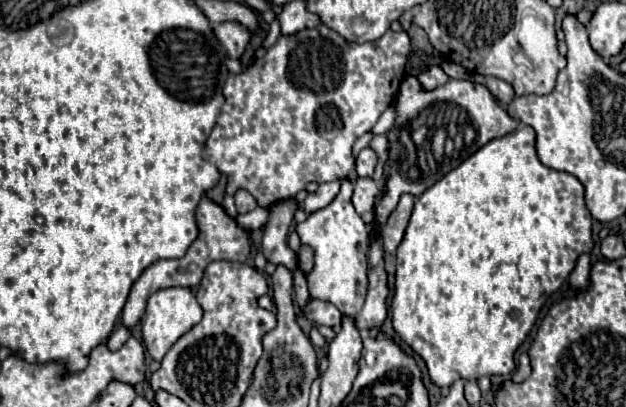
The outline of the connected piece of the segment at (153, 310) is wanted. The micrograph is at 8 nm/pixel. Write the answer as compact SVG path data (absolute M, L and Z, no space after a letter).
M165 288L165 290L155 292L149 298L149 302L147 302L145 316L141 318L141 324L143 324L143 342L145 342L147 352L155 360L161 360L167 354L167 350L183 334L187 334L193 326L197 326L201 322L201 316L203 316L203 310L197 304L197 300L191 294L191 290L187 290L187 288Z

